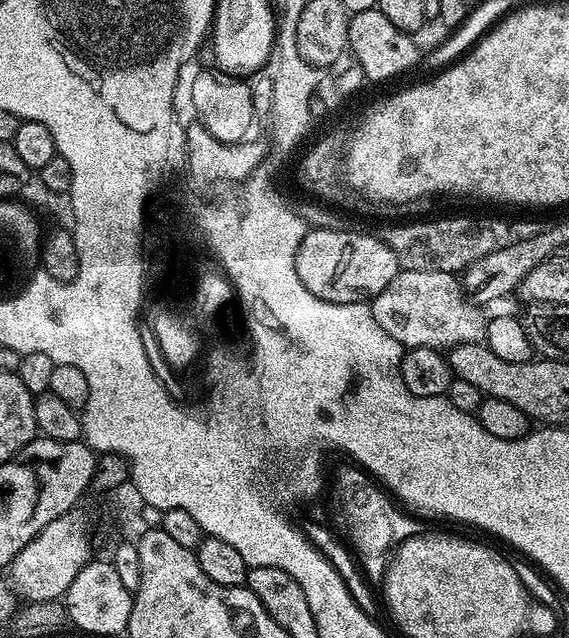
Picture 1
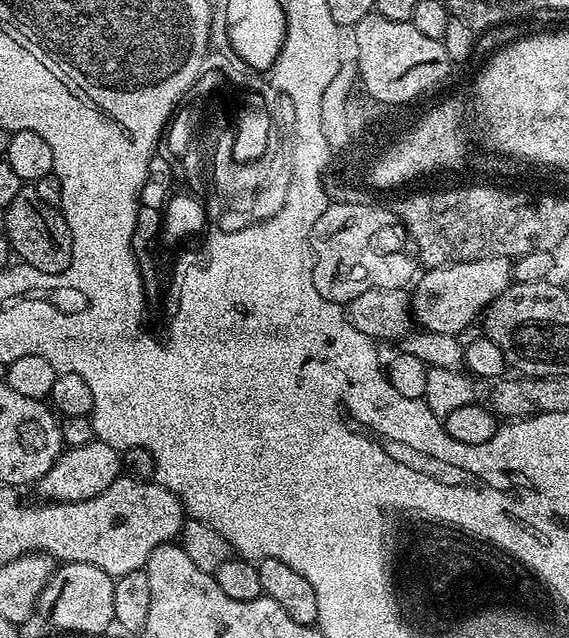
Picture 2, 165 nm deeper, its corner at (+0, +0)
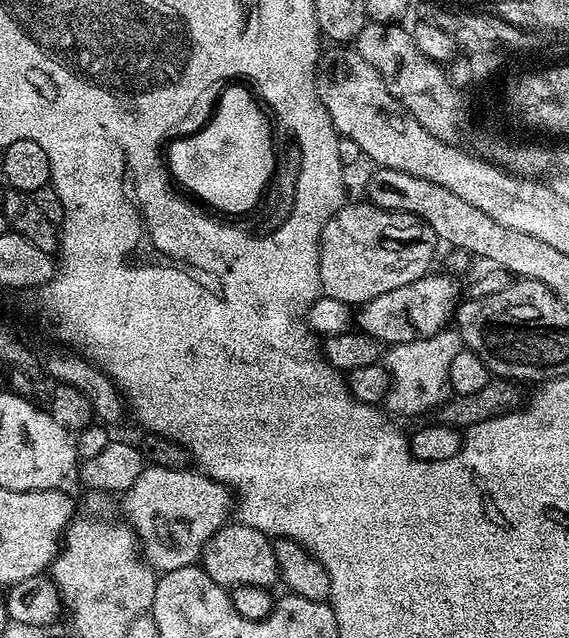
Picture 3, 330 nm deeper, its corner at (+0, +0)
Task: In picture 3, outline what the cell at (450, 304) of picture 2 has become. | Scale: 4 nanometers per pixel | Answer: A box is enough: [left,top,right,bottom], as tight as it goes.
[358,275,458,346]

